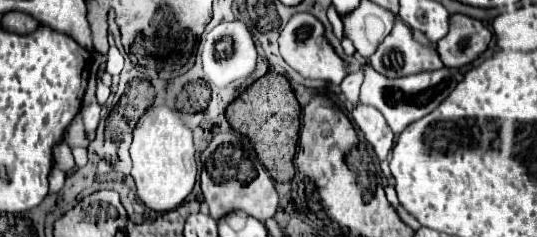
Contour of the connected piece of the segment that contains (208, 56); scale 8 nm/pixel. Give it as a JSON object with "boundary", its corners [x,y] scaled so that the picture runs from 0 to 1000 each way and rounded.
{"boundary":[[[430,89],[430,97],[408,97],[382,165],[378,190],[378,291],[389,316],[393,359],[400,367],[419,367],[434,342],[456,342],[479,274],[479,207],[471,181],[471,148],[464,114],[453,89]]]}

